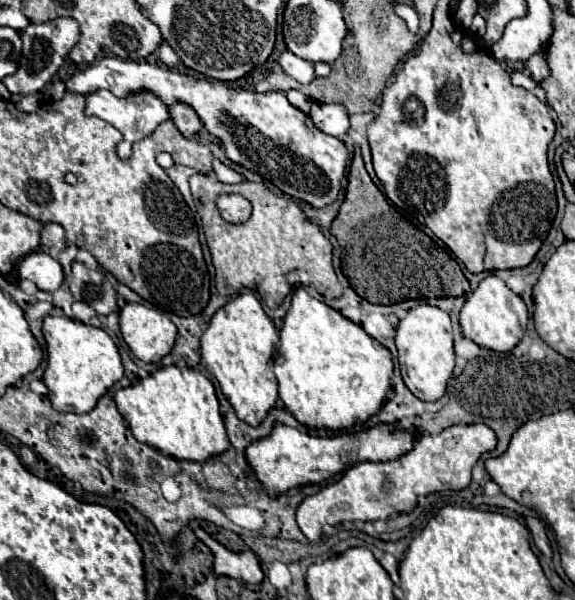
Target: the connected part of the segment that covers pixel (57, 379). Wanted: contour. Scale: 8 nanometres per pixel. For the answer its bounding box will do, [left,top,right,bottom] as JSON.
[42,316,124,412]

